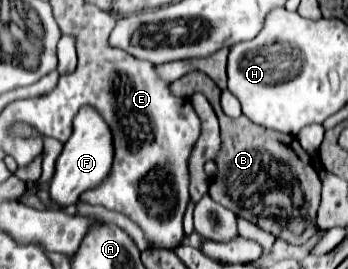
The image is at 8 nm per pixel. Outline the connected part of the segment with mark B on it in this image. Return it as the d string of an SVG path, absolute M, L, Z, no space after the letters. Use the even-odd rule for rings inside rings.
M191 72L171 84L175 94L183 90L203 92L211 102L219 124L221 124L221 142L223 148L215 164L219 166L219 176L211 180L209 196L221 206L233 210L239 218L245 218L275 238L285 240L287 244L303 244L317 232L317 208L321 202L321 180L309 160L309 154L301 148L299 140L277 130L267 130L255 126L245 116L233 120L223 114L219 106L221 90L211 78L203 72ZM263 182L263 186L261 186ZM255 184L255 186L253 186ZM259 190L277 190L277 192L259 192Z

